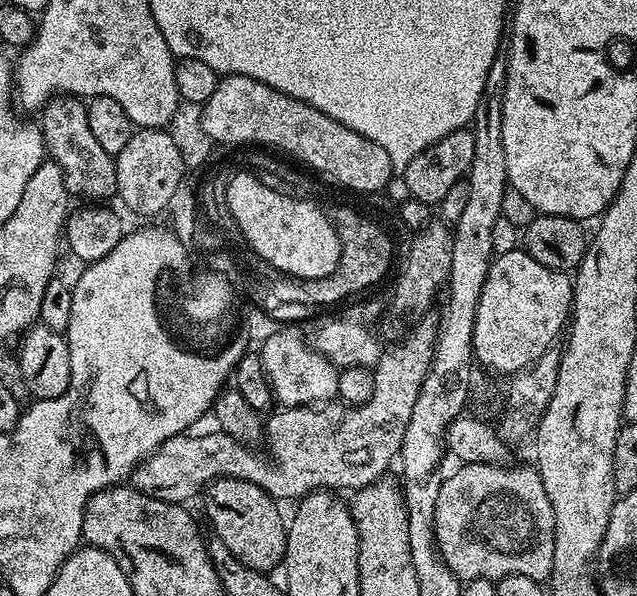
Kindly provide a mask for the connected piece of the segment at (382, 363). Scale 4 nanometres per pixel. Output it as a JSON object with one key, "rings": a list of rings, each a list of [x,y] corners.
{"rings":[[[421,318],[392,349],[381,351],[380,360],[374,365],[374,394],[364,404],[345,406],[340,402],[329,402],[323,406],[307,408],[281,407],[273,411],[266,420],[266,441],[268,440],[267,460],[259,456],[255,447],[240,444],[225,432],[211,430],[205,436],[181,434],[162,442],[155,450],[136,465],[130,477],[131,487],[155,500],[167,504],[184,504],[201,495],[213,480],[229,476],[246,482],[254,482],[277,502],[283,500],[299,501],[310,492],[324,490],[355,490],[373,484],[393,467],[399,457],[402,438],[406,438],[406,426],[410,426],[410,414],[414,414],[414,402],[422,390],[422,382],[432,365],[432,355],[436,349],[437,321]]]}

